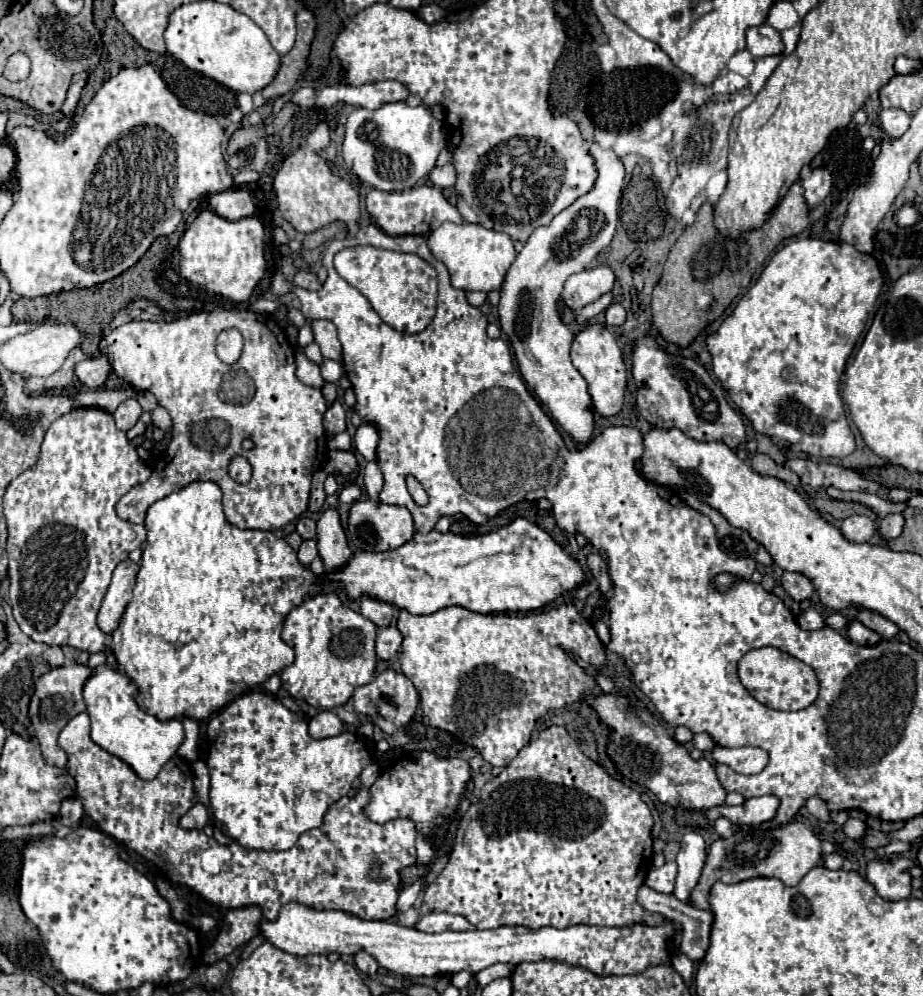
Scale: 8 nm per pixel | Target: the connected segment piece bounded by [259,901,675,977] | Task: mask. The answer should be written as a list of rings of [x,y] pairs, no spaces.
[[[291,901],[281,907],[275,921],[261,921],[259,933],[265,937],[267,943],[273,947],[289,953],[289,955],[355,955],[357,951],[365,949],[369,955],[377,959],[381,967],[387,971],[393,971],[397,975],[411,975],[411,977],[433,977],[433,975],[453,975],[459,971],[469,971],[471,975],[479,973],[481,969],[495,965],[495,963],[509,963],[517,965],[523,961],[543,961],[543,959],[557,959],[567,961],[571,965],[585,967],[597,975],[633,975],[639,973],[651,965],[669,963],[669,945],[675,935],[675,929],[671,923],[665,923],[663,927],[645,927],[645,925],[633,925],[623,929],[613,927],[589,927],[589,925],[573,925],[567,929],[555,929],[555,927],[541,927],[541,929],[527,929],[527,927],[499,927],[491,931],[443,931],[443,933],[421,933],[413,927],[403,927],[393,921],[365,921],[359,919],[353,913],[345,911],[317,911],[309,905]]]

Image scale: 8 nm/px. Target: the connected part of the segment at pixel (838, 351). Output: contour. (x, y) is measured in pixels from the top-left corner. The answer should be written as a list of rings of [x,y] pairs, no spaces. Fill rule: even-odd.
[[[799,239],[771,257],[757,283],[739,301],[735,311],[721,323],[715,335],[707,337],[713,373],[757,433],[767,435],[779,447],[813,457],[841,459],[855,451],[855,437],[843,411],[839,381],[865,329],[869,309],[873,309],[881,285],[883,275],[877,261],[871,255],[859,253],[849,243]]]

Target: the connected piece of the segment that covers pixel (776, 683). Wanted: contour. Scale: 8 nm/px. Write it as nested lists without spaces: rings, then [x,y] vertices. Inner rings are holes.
[[[761,647],[743,655],[743,659],[739,661],[739,679],[743,687],[751,693],[751,697],[777,711],[805,709],[817,699],[819,691],[819,681],[813,669],[801,667],[801,661],[775,647]]]

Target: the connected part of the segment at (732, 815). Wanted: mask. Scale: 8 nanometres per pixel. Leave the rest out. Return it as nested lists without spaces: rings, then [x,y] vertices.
[[[773,795],[753,797],[737,807],[729,807],[729,805],[715,807],[715,809],[707,811],[707,819],[715,821],[719,817],[727,817],[733,825],[761,825],[761,823],[773,819],[777,807],[779,807],[779,801]]]

